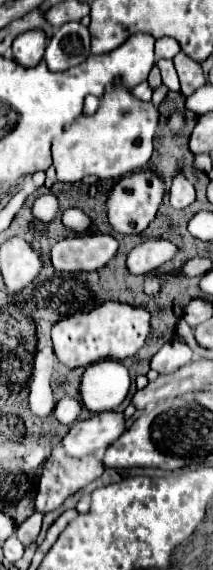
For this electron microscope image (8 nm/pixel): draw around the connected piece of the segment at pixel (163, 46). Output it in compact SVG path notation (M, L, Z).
M161 37L155 43L155 57L157 59L173 59L179 51L181 51L179 43L175 39L171 39L171 37Z

